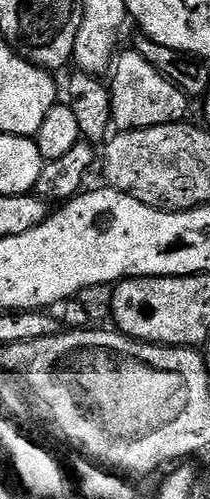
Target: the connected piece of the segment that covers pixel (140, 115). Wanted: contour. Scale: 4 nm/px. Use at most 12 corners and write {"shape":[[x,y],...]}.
{"shape":[[143,54],[112,69],[112,127],[179,124],[190,97]]}

